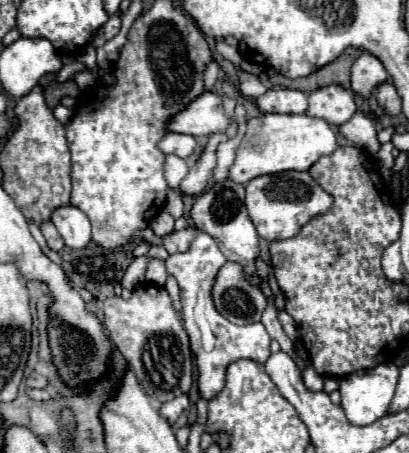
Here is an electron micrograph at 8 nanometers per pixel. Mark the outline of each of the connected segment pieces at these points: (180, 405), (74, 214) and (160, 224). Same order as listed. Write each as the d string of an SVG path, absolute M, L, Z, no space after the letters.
M184 394L184 396L178 396L176 400L160 406L160 414L162 414L170 424L174 424L174 422L178 420L178 416L180 416L186 408L188 408L188 396Z
M60 206L52 212L50 218L66 246L84 248L90 242L90 220L76 206Z
M162 210L162 212L150 222L150 228L152 228L152 232L154 232L156 236L170 234L172 228L174 228L174 218L172 218L166 210Z

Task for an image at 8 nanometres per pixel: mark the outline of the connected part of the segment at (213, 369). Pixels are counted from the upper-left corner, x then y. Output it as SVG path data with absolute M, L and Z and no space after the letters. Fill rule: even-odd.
M198 232L196 240L192 242L192 248L188 252L168 256L168 260L166 260L168 274L174 276L180 286L182 320L184 320L184 328L190 336L190 348L194 352L196 368L198 368L198 390L204 400L216 398L218 392L224 388L228 364L232 364L240 358L264 364L270 356L270 336L262 324L236 326L236 324L228 322L214 306L212 286L214 286L216 274L220 272L220 268L226 262L228 260L220 252L216 242L204 232Z

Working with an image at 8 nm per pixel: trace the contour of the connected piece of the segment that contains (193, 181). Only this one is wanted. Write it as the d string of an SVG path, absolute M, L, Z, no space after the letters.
M210 136L210 140L204 146L200 158L196 160L196 164L190 168L188 176L180 184L180 190L184 194L198 196L200 192L204 192L208 188L208 184L212 182L214 170L216 170L216 146L222 140L224 140L224 136Z

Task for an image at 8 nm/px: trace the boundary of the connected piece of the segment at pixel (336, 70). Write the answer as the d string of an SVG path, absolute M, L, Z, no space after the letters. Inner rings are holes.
M348 48L332 64L326 64L324 68L320 68L320 72L314 72L312 76L304 76L300 80L288 80L286 76L274 74L274 76L270 76L270 82L280 84L284 88L302 90L302 92L312 92L312 90L328 86L328 84L342 84L344 88L348 88L350 86L350 68L360 54L362 54L360 48Z

